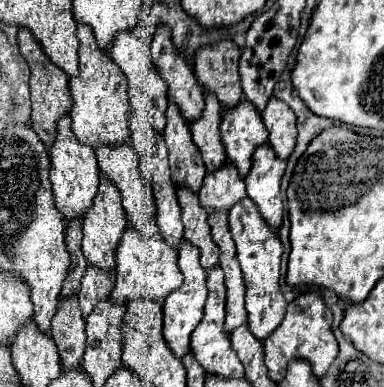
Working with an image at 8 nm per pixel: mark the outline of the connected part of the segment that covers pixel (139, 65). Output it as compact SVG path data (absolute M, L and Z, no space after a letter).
M137 25L126 34L118 34L110 52L110 58L120 66L120 70L128 78L128 98L136 114L142 114L146 122L158 132L164 132L166 126L166 108L168 108L168 98L164 94L164 82L160 82L160 74L156 74L156 66L152 66L152 52L150 52L150 42L148 38L148 27Z

